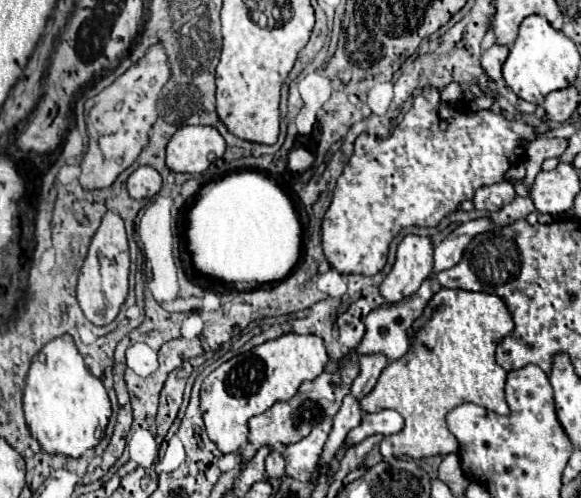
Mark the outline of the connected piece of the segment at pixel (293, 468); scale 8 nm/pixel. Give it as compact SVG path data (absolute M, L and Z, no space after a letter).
M325 419L319 425L315 425L307 437L285 447L283 457L285 457L285 469L289 477L299 481L311 479L313 471L317 469L317 461L329 433L331 433L331 419Z

